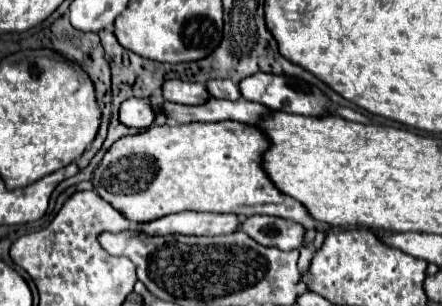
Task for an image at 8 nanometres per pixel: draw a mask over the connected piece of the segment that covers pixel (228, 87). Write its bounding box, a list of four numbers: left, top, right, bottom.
[207,79,241,101]

